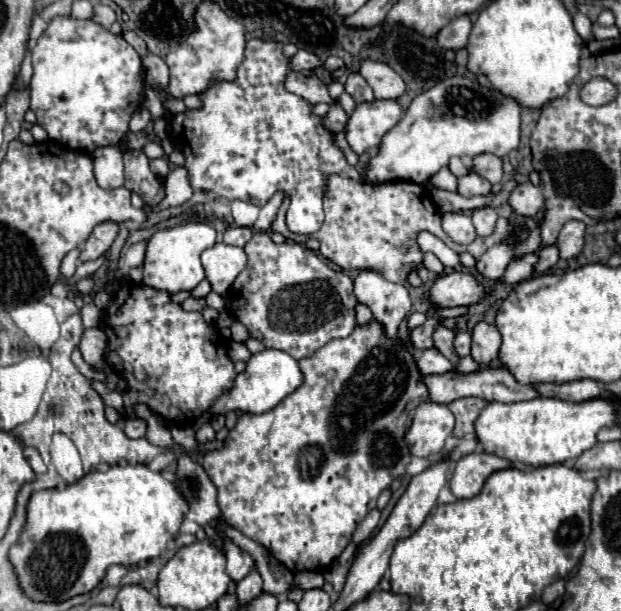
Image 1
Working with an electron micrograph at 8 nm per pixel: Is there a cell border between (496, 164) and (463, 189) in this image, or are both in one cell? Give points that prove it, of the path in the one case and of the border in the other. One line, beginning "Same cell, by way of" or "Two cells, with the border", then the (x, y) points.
Two cells, with the border (469, 164), (478, 173), (480, 173), (482, 177), (485, 177), (485, 180), (490, 181), (490, 183), (495, 186)

